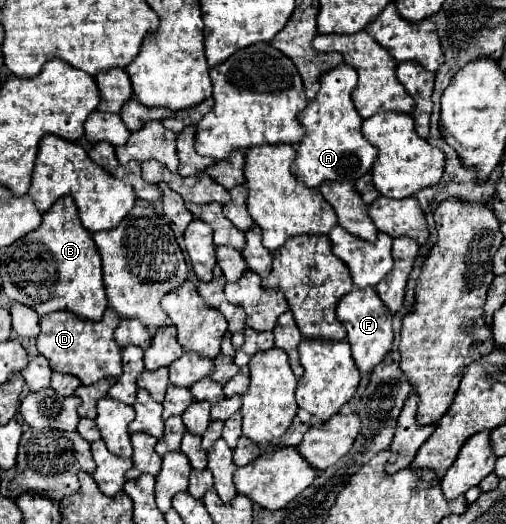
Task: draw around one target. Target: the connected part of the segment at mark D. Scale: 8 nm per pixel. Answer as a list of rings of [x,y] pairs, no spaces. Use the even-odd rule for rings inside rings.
[[[107,309],[99,323],[91,323],[89,319],[75,319],[75,315],[67,315],[67,311],[57,311],[55,315],[47,315],[47,319],[39,319],[41,333],[37,337],[37,351],[47,357],[53,371],[71,373],[83,385],[95,383],[107,377],[119,377],[121,373],[121,347],[115,345],[113,333],[119,325],[119,315]]]

